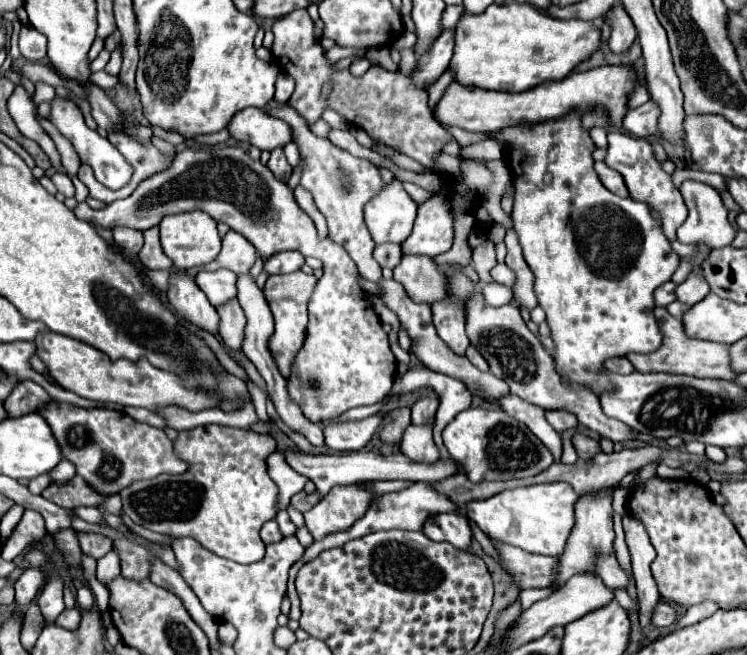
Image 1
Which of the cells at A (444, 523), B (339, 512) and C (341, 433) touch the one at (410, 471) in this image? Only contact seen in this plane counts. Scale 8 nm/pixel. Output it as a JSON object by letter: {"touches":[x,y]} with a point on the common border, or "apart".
{"A":"apart","B":{"touches":[344,484]},"C":{"touches":[347,451]}}

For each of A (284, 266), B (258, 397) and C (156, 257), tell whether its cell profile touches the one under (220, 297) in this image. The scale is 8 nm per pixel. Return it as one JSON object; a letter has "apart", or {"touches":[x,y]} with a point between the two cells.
{"A":"apart","B":"apart","C":"apart"}

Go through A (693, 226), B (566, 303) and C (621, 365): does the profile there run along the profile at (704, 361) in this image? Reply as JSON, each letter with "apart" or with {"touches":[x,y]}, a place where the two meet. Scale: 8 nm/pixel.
{"A":"apart","B":{"touches":[661,337]},"C":{"touches":[630,362]}}

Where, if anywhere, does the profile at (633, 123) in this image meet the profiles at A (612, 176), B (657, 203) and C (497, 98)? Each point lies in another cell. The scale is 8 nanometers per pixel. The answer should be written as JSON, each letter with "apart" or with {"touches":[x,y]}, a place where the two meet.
{"A":"apart","B":{"touches":[634,135]},"C":{"touches":[621,118]}}

